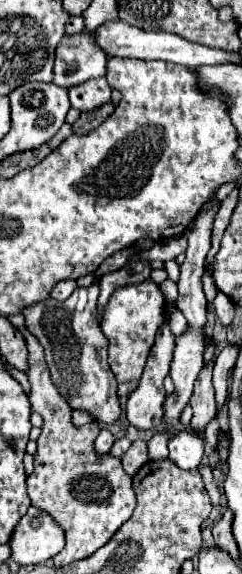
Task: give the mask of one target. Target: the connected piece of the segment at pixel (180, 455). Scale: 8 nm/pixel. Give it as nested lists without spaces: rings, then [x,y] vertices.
[[[181,429],[169,441],[169,459],[179,469],[197,469],[203,459],[203,445],[205,439],[199,433]]]

